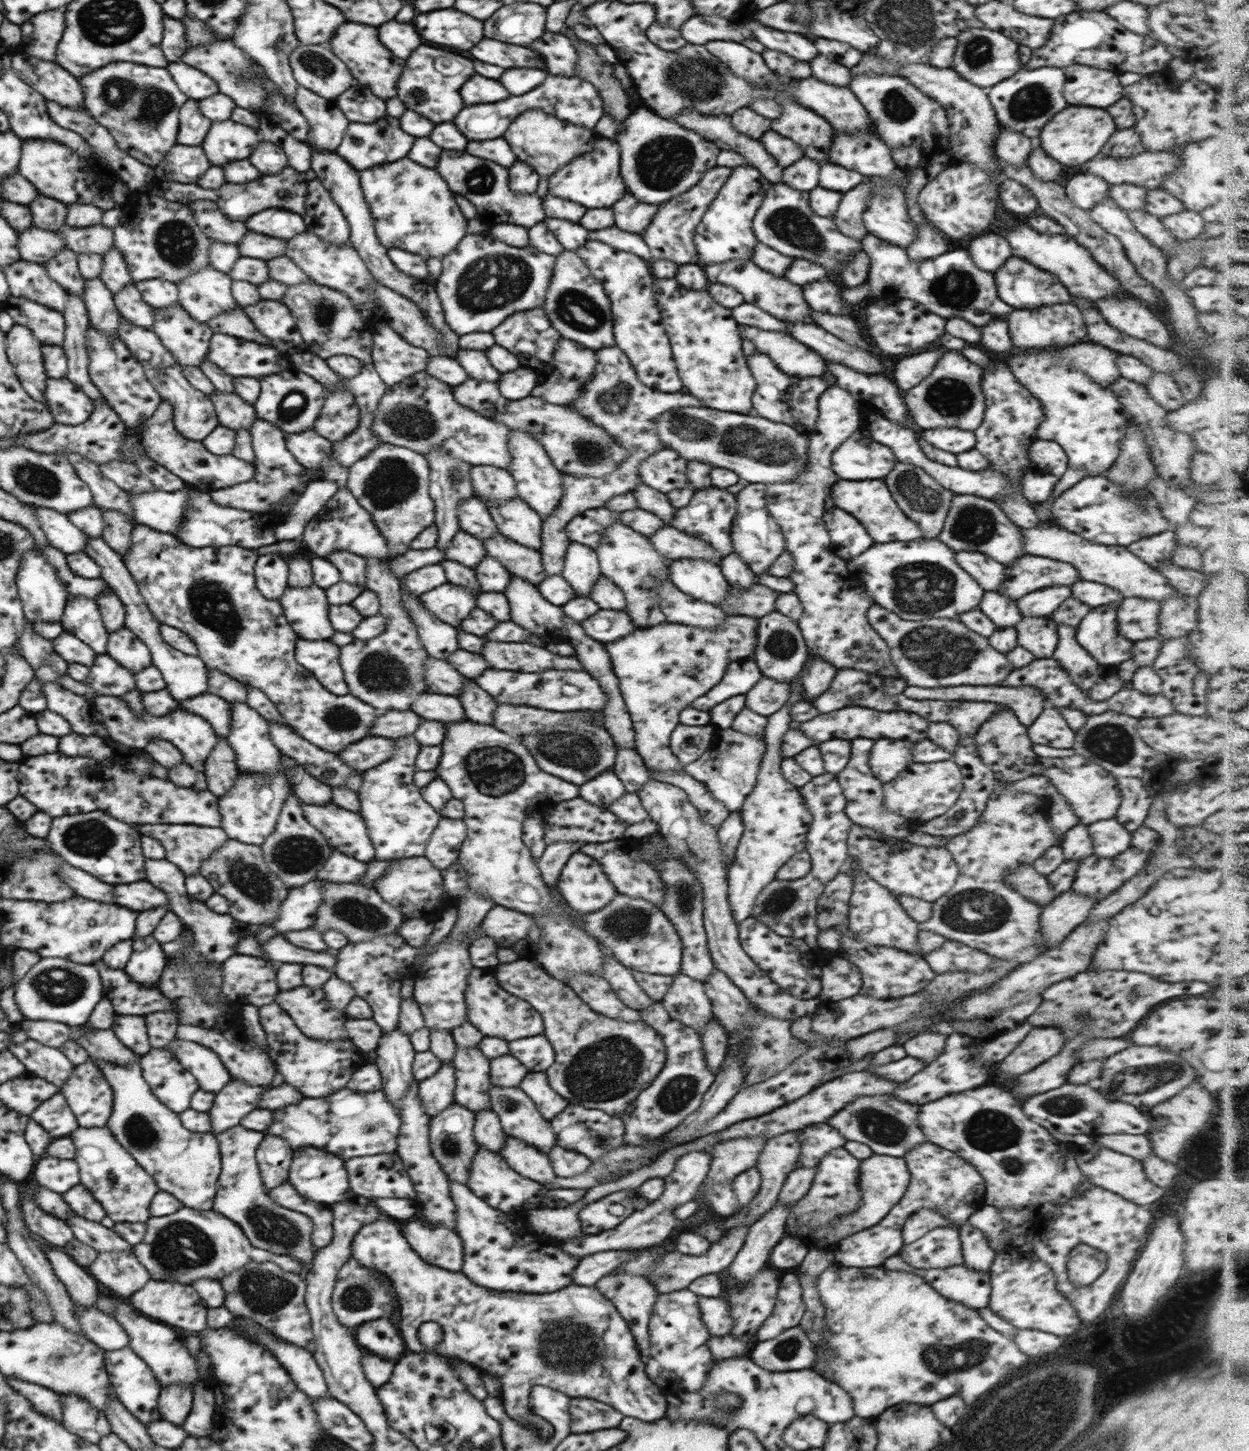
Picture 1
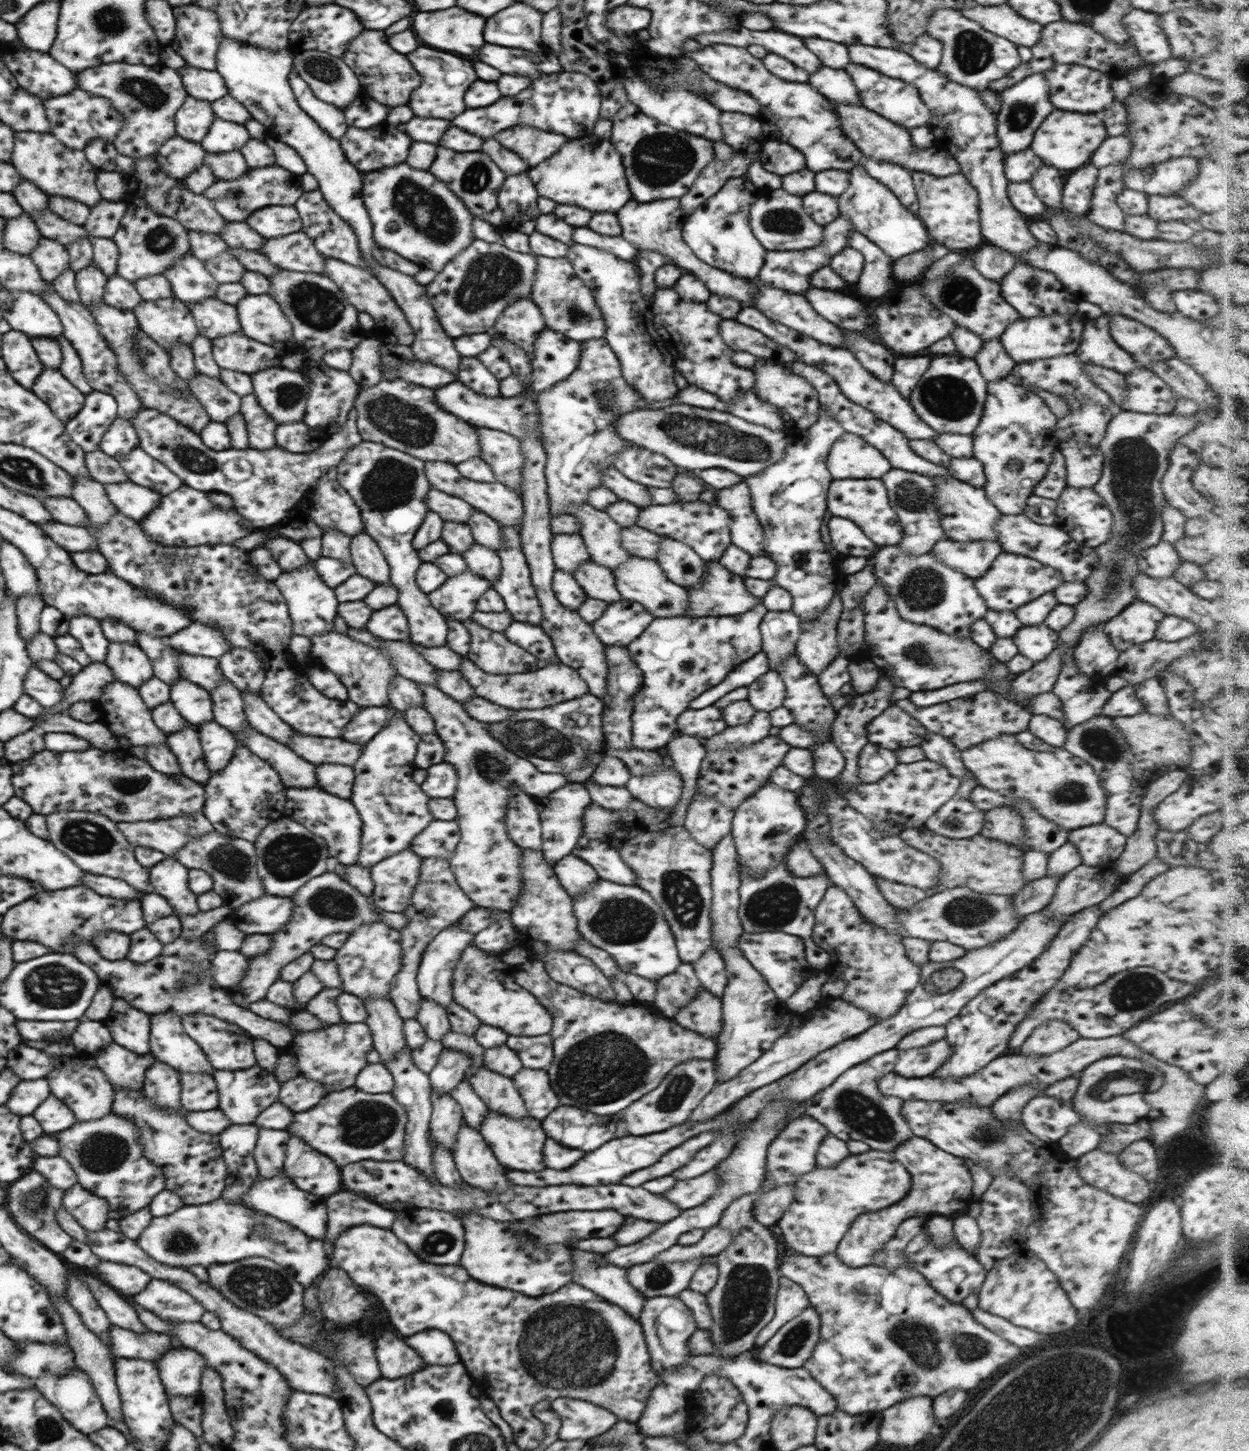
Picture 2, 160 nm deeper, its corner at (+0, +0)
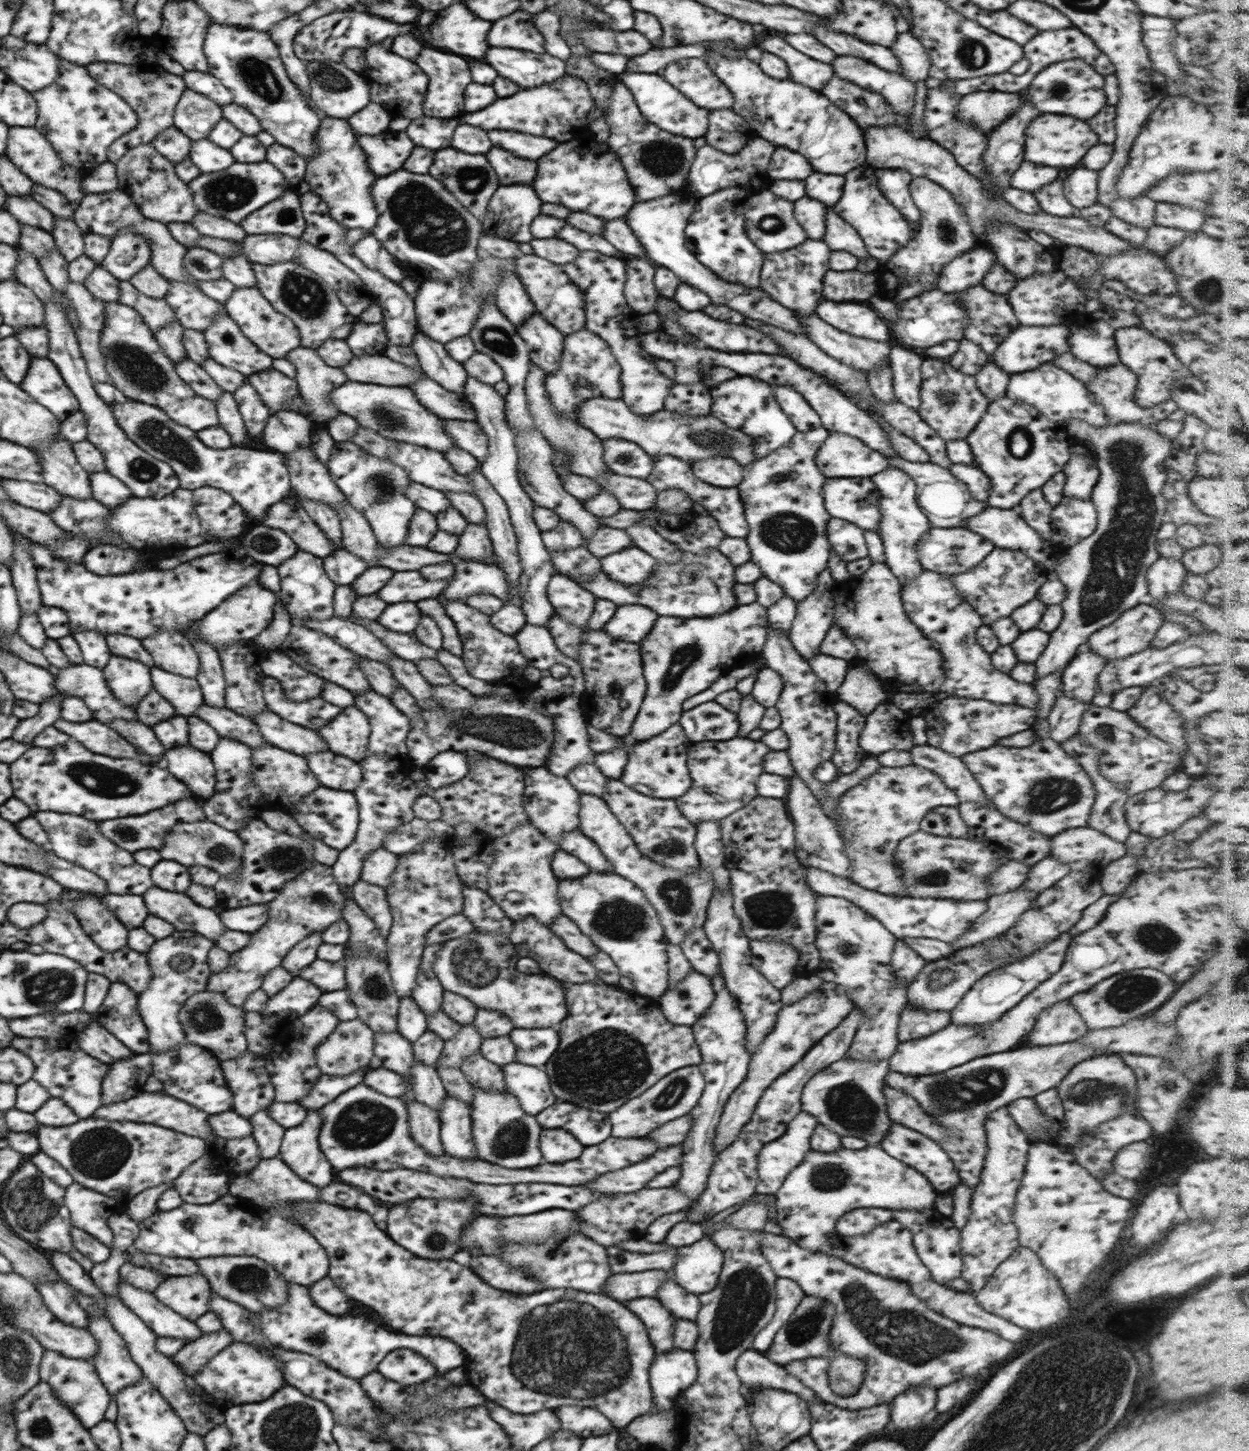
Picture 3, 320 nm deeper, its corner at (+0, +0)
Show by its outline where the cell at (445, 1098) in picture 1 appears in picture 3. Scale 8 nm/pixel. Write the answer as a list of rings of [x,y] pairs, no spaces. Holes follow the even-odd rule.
[[[474,1023],[463,1024],[459,1033],[450,1040],[444,1041],[444,1048],[436,1066],[458,1067],[467,1056],[480,1050],[483,1038],[480,1036]]]

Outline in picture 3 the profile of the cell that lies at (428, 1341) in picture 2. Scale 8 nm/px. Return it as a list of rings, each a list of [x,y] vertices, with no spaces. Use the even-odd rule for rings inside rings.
[[[289,1283],[287,1291],[287,1301],[282,1306],[270,1307],[259,1313],[265,1339],[269,1344],[280,1346],[284,1350],[315,1356],[343,1376],[360,1381],[369,1372],[376,1371],[376,1364],[394,1348],[410,1348],[414,1352],[420,1352],[442,1375],[466,1362],[462,1347],[448,1338],[390,1332],[376,1326],[374,1322],[368,1322],[364,1316],[331,1315],[314,1304],[307,1286]]]

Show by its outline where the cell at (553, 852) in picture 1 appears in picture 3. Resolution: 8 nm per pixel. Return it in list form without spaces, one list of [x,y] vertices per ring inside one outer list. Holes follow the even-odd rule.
[[[528,767],[524,777],[525,789],[523,792],[523,807],[529,814],[529,820],[540,832],[543,832],[552,842],[559,846],[559,842],[565,832],[570,832],[578,828],[578,811],[580,810],[580,795],[581,792],[576,790],[566,777],[559,777],[550,773],[546,768]]]

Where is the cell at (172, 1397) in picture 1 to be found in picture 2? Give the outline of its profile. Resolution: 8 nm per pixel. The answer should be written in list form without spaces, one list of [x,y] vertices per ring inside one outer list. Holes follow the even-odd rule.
[[[186,1347],[172,1348],[159,1358],[156,1365],[168,1398],[200,1392],[200,1379],[207,1365],[202,1354]]]

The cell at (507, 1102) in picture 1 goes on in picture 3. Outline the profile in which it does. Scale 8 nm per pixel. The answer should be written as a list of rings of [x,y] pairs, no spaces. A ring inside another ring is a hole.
[[[480,1050],[467,1056],[465,1061],[461,1062],[459,1069],[472,1086],[501,1093],[506,1091],[503,1070],[497,1064],[486,1060]]]

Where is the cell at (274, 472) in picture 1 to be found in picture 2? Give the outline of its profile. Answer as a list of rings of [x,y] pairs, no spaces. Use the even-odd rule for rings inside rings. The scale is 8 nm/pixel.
[[[254,393],[241,397],[239,412],[247,426],[250,448],[268,450],[278,447],[275,443],[275,430],[278,424],[259,405]]]

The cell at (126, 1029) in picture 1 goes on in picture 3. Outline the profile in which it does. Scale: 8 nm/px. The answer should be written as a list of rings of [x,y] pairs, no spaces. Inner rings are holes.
[[[111,983],[97,1013],[97,1023],[136,1055],[148,1053],[149,1034],[139,1013],[138,994],[127,984]]]

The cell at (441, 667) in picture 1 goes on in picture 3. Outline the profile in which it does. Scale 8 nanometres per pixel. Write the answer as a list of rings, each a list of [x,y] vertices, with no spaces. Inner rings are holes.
[[[330,618],[330,620],[308,620],[306,627],[326,634],[336,640],[342,647],[356,653],[358,657],[388,664],[396,655],[365,627],[350,620]]]

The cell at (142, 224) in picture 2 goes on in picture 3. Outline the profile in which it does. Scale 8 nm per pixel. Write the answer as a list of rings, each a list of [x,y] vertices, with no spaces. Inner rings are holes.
[[[120,229],[111,239],[110,250],[101,266],[118,281],[130,281],[151,262],[149,240],[136,229]]]

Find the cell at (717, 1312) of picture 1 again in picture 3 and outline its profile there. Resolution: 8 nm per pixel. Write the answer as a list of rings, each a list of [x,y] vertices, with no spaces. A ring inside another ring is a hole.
[[[674,1278],[664,1279],[658,1286],[655,1297],[676,1319],[695,1321],[701,1307],[699,1295],[684,1290]]]

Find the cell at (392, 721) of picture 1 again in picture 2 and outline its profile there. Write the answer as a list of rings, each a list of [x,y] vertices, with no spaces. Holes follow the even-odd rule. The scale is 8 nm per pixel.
[[[362,707],[344,727],[341,738],[354,744],[366,744],[392,715],[395,715],[392,707]]]

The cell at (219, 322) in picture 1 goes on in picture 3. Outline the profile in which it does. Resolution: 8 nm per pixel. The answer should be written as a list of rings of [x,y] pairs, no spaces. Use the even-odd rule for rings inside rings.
[[[170,282],[170,292],[165,299],[184,329],[204,332],[220,315],[226,313],[223,303],[216,302],[188,282]]]

